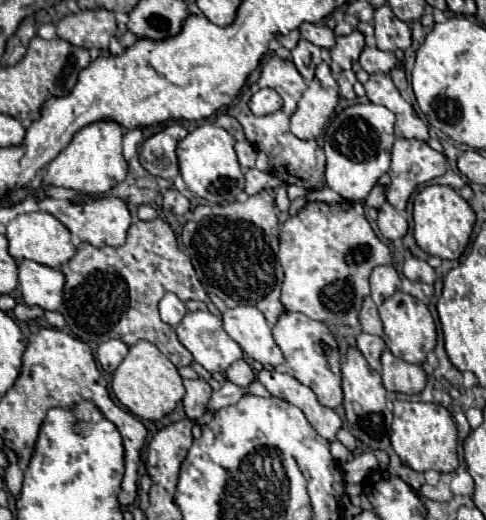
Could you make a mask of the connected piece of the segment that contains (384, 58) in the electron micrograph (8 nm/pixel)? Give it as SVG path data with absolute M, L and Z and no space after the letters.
M363 48L359 56L359 64L369 74L375 74L375 72L389 74L391 68L397 64L397 58L393 52L383 52L379 48Z

